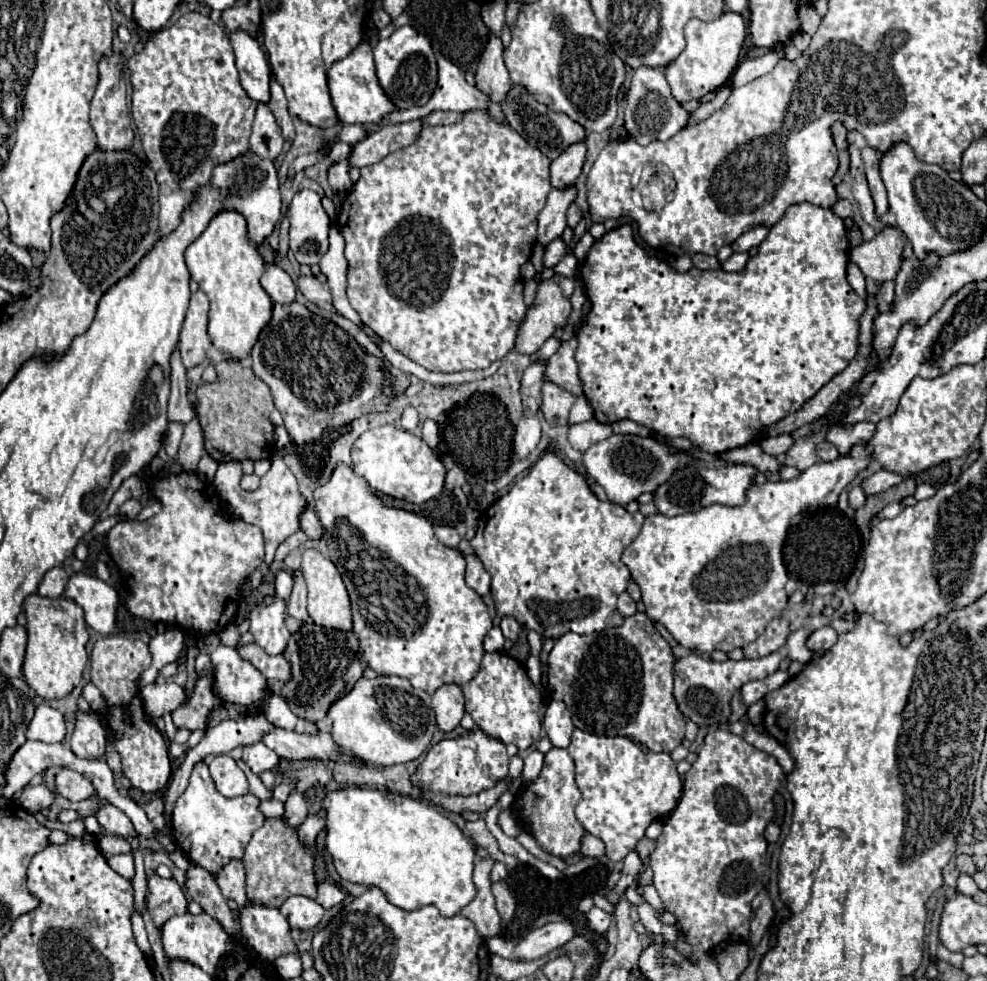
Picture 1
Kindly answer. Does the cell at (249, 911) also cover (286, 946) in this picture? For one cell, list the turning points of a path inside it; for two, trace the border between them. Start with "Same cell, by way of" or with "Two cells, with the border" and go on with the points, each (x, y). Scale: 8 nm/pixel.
Same cell, by way of (251, 910), (259, 916)

